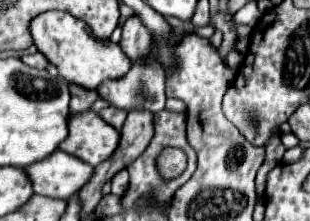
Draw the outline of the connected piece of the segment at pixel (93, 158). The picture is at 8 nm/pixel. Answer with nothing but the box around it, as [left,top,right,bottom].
[60,111,120,167]

